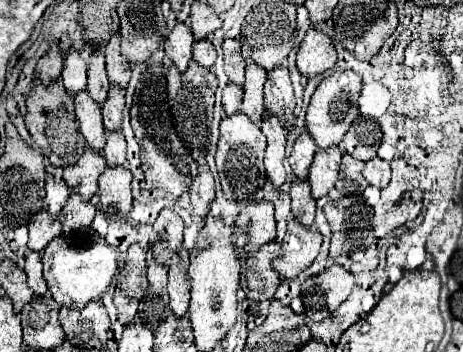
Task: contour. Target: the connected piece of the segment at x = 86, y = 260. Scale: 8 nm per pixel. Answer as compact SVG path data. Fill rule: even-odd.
M85 231L85 237L69 239L69 237L55 237L41 253L43 257L43 275L47 279L49 291L57 305L69 305L71 309L85 307L89 301L101 299L109 285L111 279L117 271L117 257L119 251L111 247L103 237L99 237L95 231L89 233Z

